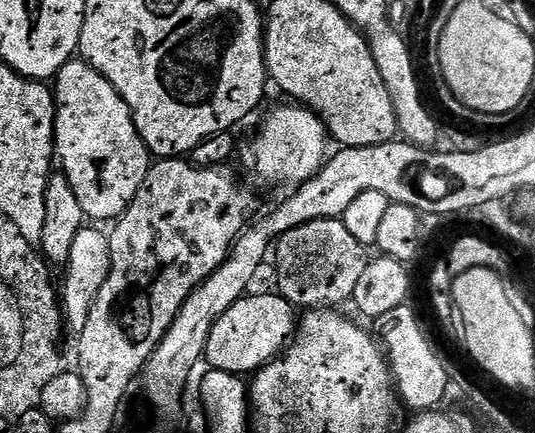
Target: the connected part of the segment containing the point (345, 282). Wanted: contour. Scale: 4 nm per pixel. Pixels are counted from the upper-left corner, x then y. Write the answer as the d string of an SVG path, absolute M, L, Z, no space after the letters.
M343 218L319 219L298 225L298 229L290 229L276 240L274 259L275 255L275 290L297 309L336 309L341 306L339 303L347 304L354 289L358 289L358 281L362 273L366 273L370 262L369 252L350 234L350 229L346 229Z

